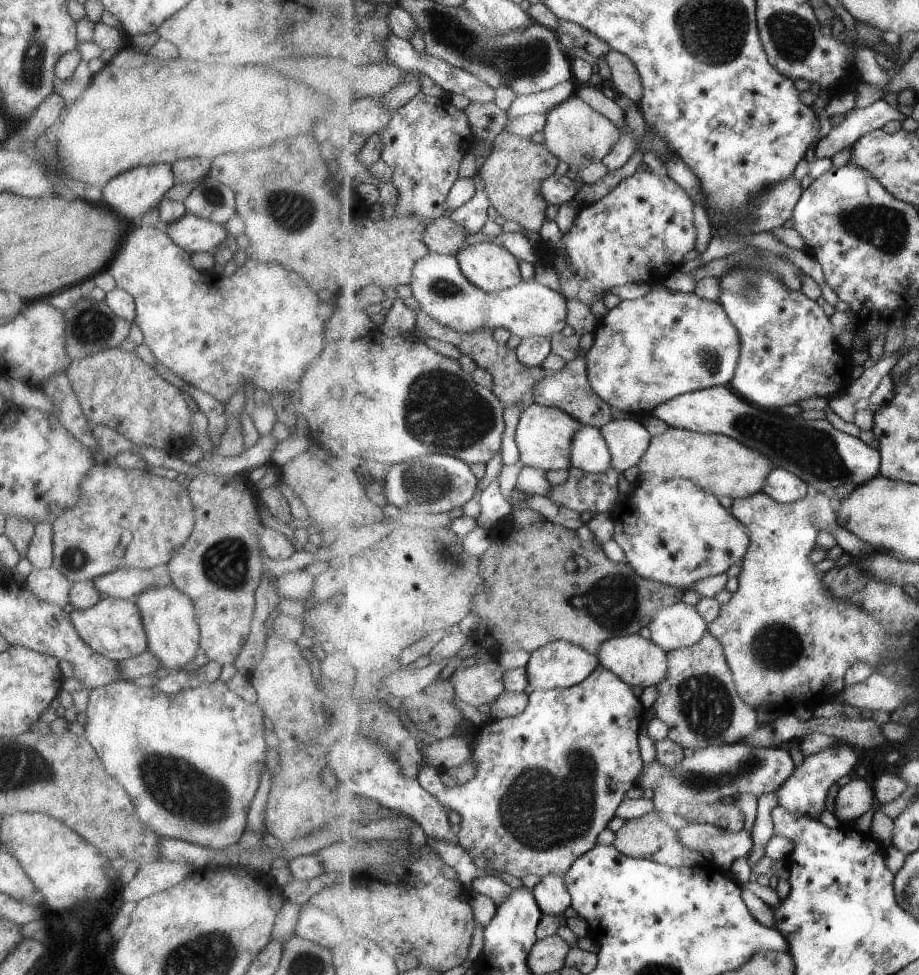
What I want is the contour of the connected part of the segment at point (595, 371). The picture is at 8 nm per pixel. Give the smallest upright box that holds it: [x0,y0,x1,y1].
[587,282,742,418]

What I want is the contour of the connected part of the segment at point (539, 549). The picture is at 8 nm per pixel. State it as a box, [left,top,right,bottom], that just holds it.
[473,519,685,656]

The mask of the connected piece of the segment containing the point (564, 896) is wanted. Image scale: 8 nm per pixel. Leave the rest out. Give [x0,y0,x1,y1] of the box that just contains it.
[533,874,572,916]

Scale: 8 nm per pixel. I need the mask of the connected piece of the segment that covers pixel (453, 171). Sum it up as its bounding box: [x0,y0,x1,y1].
[380,94,477,222]

